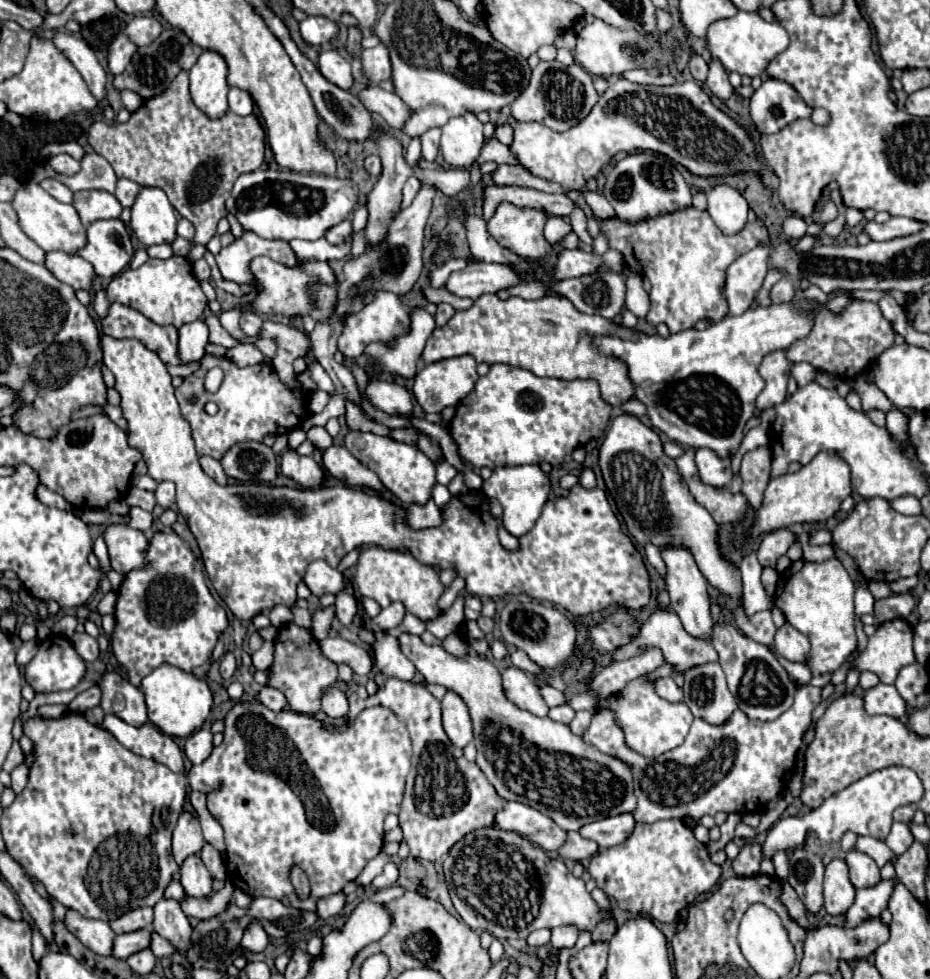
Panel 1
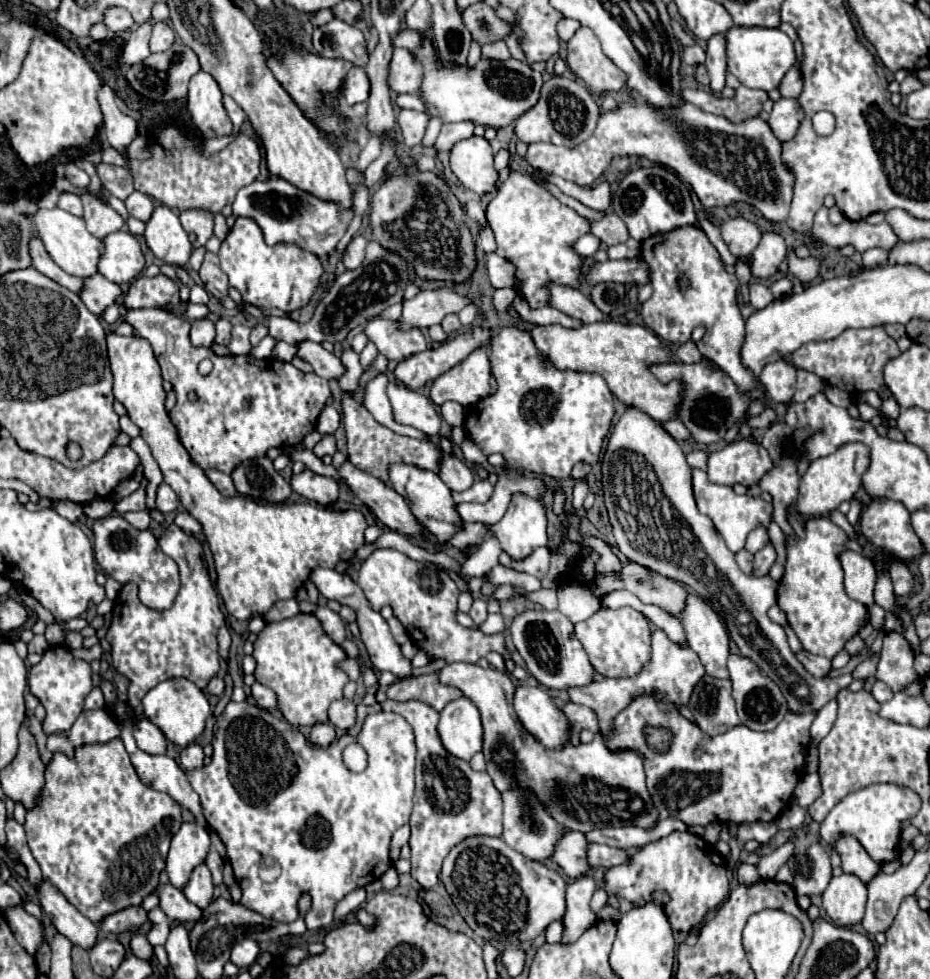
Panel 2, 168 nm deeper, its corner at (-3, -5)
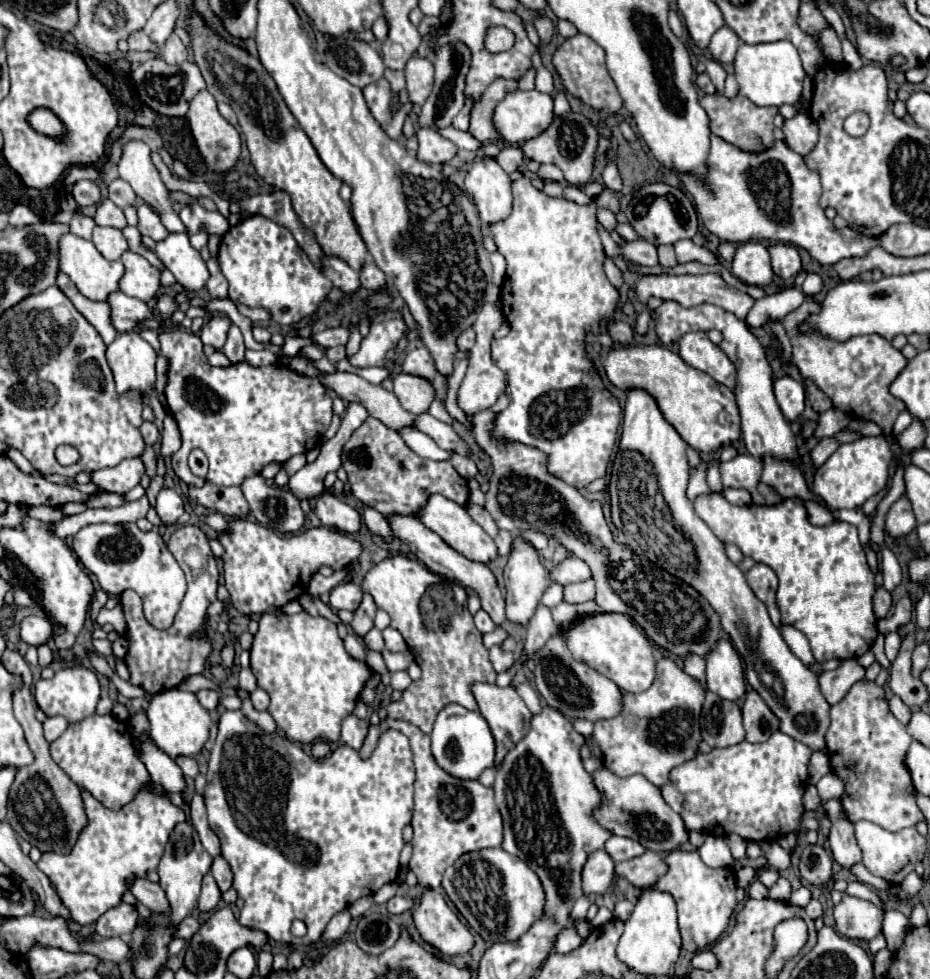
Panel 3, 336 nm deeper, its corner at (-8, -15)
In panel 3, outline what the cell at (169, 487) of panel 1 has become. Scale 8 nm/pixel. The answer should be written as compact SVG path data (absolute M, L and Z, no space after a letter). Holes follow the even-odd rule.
M166 488L166 490L160 490L160 494L156 496L154 508L156 508L162 524L172 526L184 514L184 500L174 488Z

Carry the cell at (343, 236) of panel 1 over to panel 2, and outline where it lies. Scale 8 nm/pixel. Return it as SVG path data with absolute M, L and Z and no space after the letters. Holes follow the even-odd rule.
M357 234L357 236L347 244L347 248L345 248L343 256L341 256L341 262L345 264L345 268L353 270L353 268L357 268L357 266L363 262L363 254L365 254L365 240L367 240L365 236Z

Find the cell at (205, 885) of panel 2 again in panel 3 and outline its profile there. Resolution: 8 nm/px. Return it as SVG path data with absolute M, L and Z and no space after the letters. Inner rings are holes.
M206 874L202 878L202 892L200 892L200 900L198 900L200 912L212 912L218 906L220 896L222 894L220 894L220 890L216 886L216 880L210 874Z

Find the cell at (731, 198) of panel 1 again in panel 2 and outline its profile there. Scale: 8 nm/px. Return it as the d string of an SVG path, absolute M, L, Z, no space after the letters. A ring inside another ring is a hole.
M743 216L721 220L719 228L721 228L721 236L733 256L751 256L751 250L755 250L755 246L759 244L759 238L761 238L759 228L753 222L745 220Z

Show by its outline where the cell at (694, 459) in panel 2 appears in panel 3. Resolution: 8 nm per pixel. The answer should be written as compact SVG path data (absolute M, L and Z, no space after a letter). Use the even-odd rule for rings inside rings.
M702 462L690 476L690 482L688 482L688 490L686 490L686 496L694 502L698 496L704 496L704 494L712 494L712 490L708 488L706 484L706 462Z

